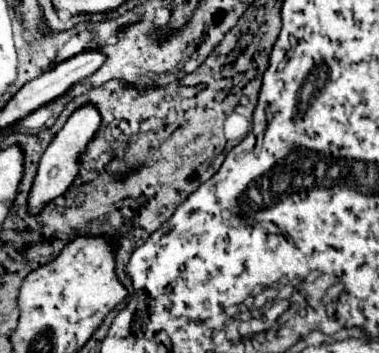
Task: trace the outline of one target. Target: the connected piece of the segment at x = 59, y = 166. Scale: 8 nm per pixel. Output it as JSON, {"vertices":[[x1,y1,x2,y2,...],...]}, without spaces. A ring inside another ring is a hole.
{"vertices":[[94,103,80,105,68,117,66,125,58,131,56,139,48,145,48,149,44,151,44,155,40,159,36,179,34,179,30,195,28,195,28,213,30,215,38,215,50,201,54,201,56,197,66,193,66,189,74,183,74,179,78,177,80,163,82,163,82,157,86,153,86,147,96,137,98,129,100,129,100,123,102,123,102,117,100,117,100,111,98,111,98,107]]}

